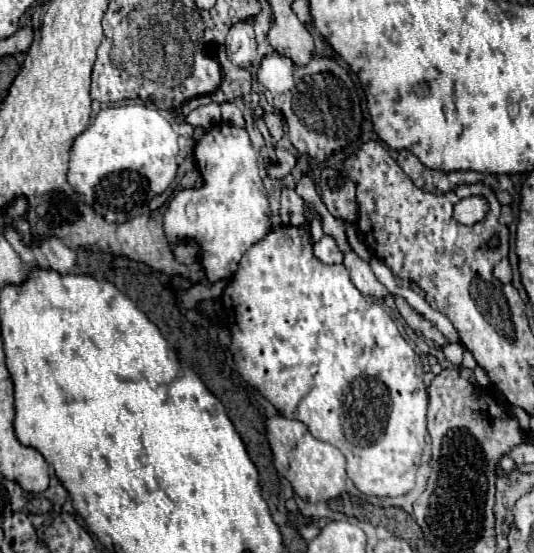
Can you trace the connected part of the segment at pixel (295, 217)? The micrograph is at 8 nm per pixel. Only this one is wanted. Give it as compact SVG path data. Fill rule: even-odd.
M291 187L281 189L281 211L279 211L279 215L281 215L285 225L301 225L307 221L303 199Z

